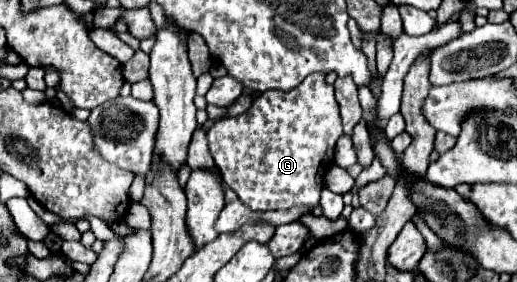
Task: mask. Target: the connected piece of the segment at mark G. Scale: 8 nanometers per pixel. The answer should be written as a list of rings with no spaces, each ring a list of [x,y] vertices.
[[[314,73],[292,91],[270,91],[254,99],[252,107],[238,117],[216,121],[208,129],[210,153],[222,171],[226,187],[236,191],[238,199],[252,211],[276,211],[296,205],[318,205],[324,175],[334,163],[334,145],[342,131],[340,109],[334,99],[334,87],[324,81],[324,73]]]

